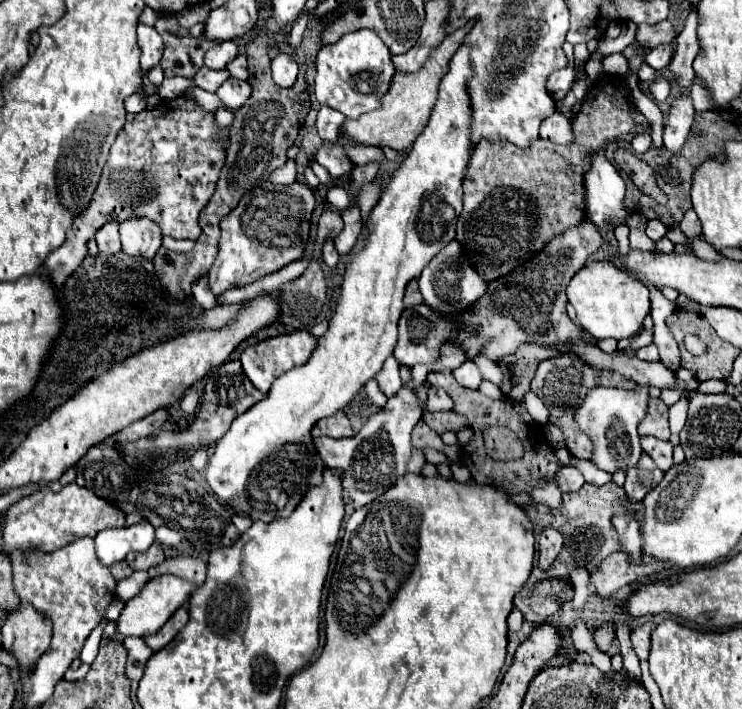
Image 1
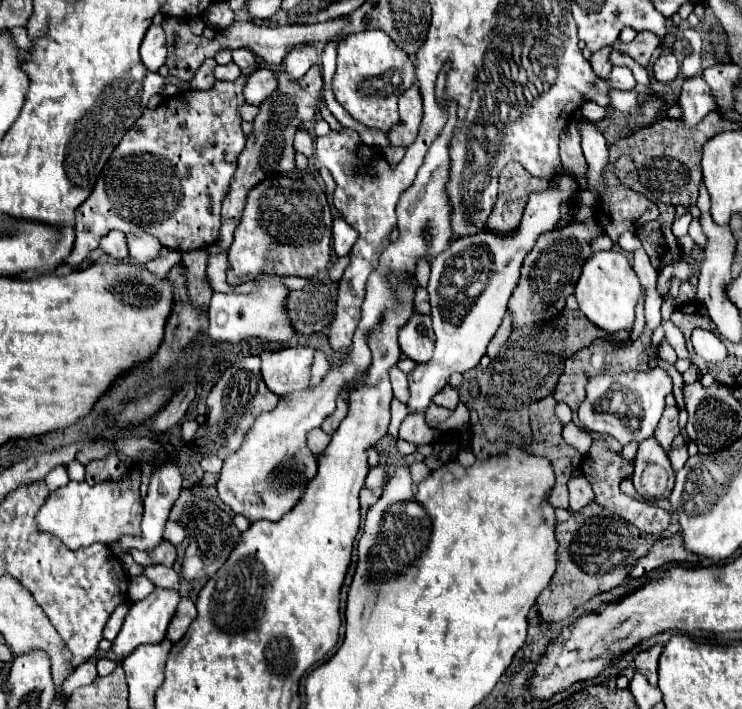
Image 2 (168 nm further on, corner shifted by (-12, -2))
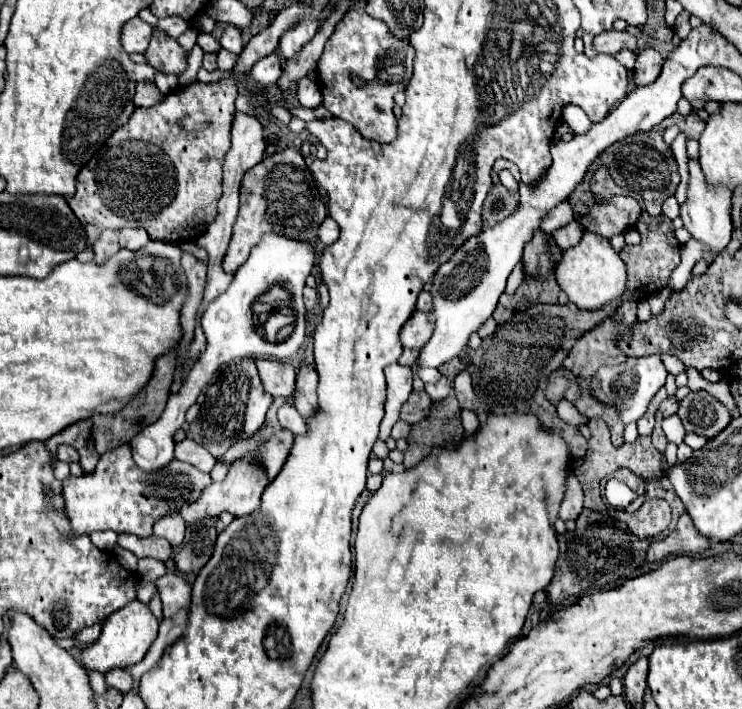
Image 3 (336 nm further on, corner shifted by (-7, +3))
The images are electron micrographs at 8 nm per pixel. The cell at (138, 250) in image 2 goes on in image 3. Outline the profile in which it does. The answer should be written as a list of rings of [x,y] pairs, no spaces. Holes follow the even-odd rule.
[[[123,228],[119,230],[119,244],[127,250],[141,250],[149,242],[149,236],[143,228]]]

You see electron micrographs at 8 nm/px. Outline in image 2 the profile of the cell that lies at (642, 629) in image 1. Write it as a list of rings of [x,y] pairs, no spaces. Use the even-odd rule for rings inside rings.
[[[656,645],[648,651],[638,653],[634,659],[636,671],[642,673],[650,685],[656,685],[656,681],[658,681],[658,657],[660,657],[660,653],[662,653],[662,647]]]

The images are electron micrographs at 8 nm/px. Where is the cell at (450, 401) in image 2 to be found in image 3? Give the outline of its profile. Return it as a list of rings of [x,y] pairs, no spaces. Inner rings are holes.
[[[441,378],[441,380],[435,382],[435,384],[425,384],[425,392],[429,394],[433,402],[445,400],[447,394],[449,394],[449,390],[451,390],[451,384],[449,384],[447,378]]]

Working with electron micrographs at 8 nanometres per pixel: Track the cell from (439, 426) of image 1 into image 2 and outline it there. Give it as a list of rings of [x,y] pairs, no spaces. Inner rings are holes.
[[[428,405],[428,409],[424,411],[424,417],[426,417],[426,423],[430,425],[430,427],[434,427],[434,425],[438,425],[440,421],[444,421],[444,419],[448,419],[448,415],[450,415],[450,411],[448,409],[444,409],[444,407],[438,407],[438,405]]]

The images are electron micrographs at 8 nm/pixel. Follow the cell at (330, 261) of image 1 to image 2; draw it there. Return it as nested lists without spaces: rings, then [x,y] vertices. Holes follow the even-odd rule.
[[[340,217],[334,219],[334,229],[332,229],[332,243],[334,243],[334,251],[338,257],[346,257],[356,241],[358,233]]]

